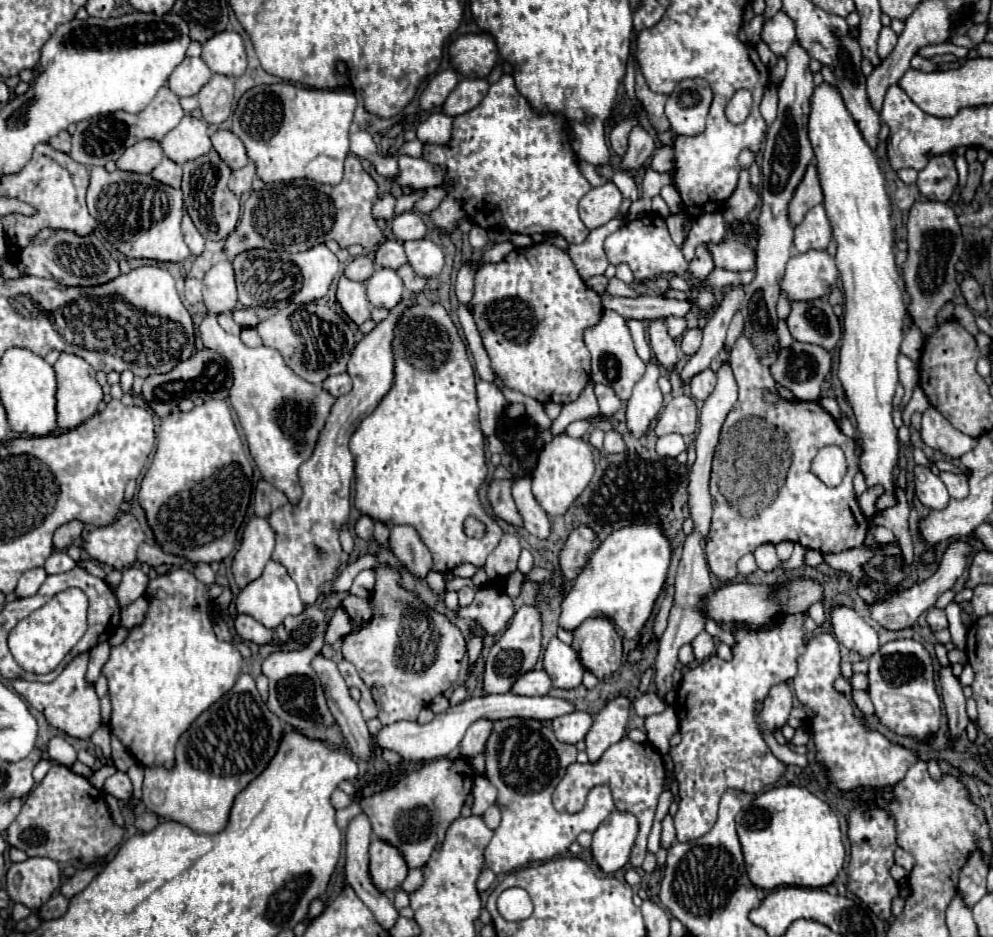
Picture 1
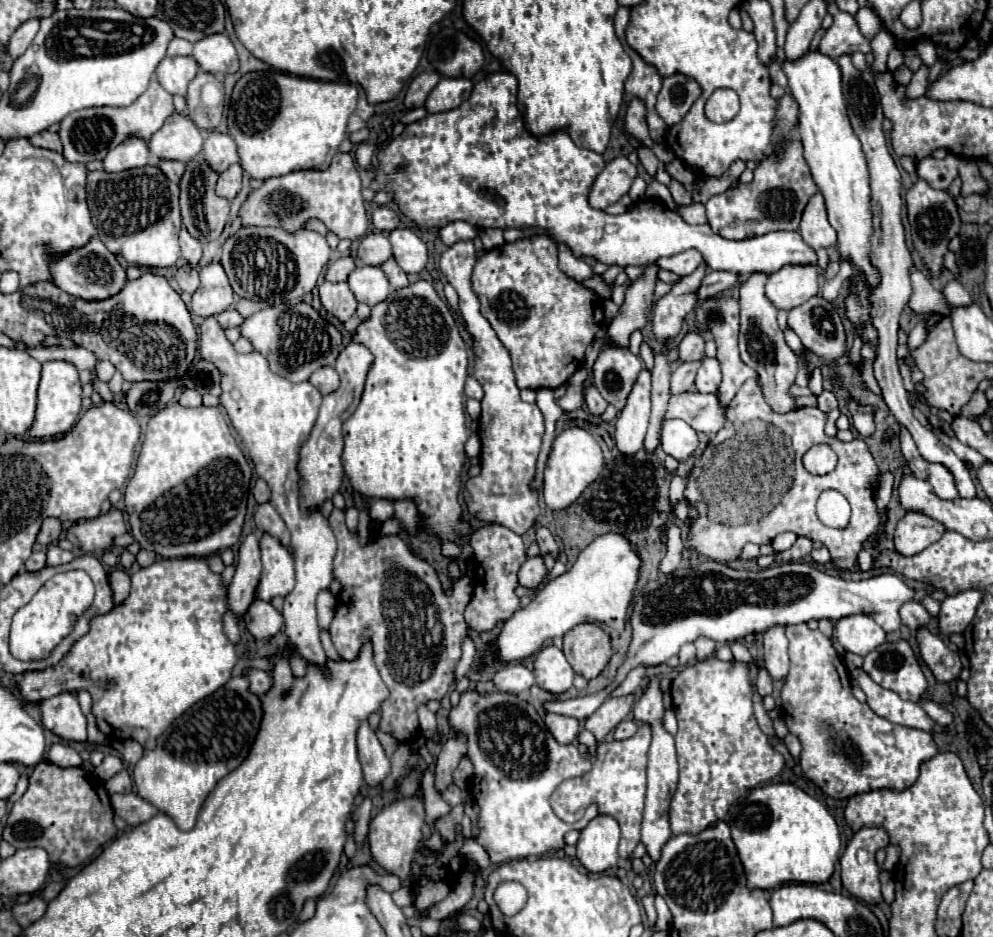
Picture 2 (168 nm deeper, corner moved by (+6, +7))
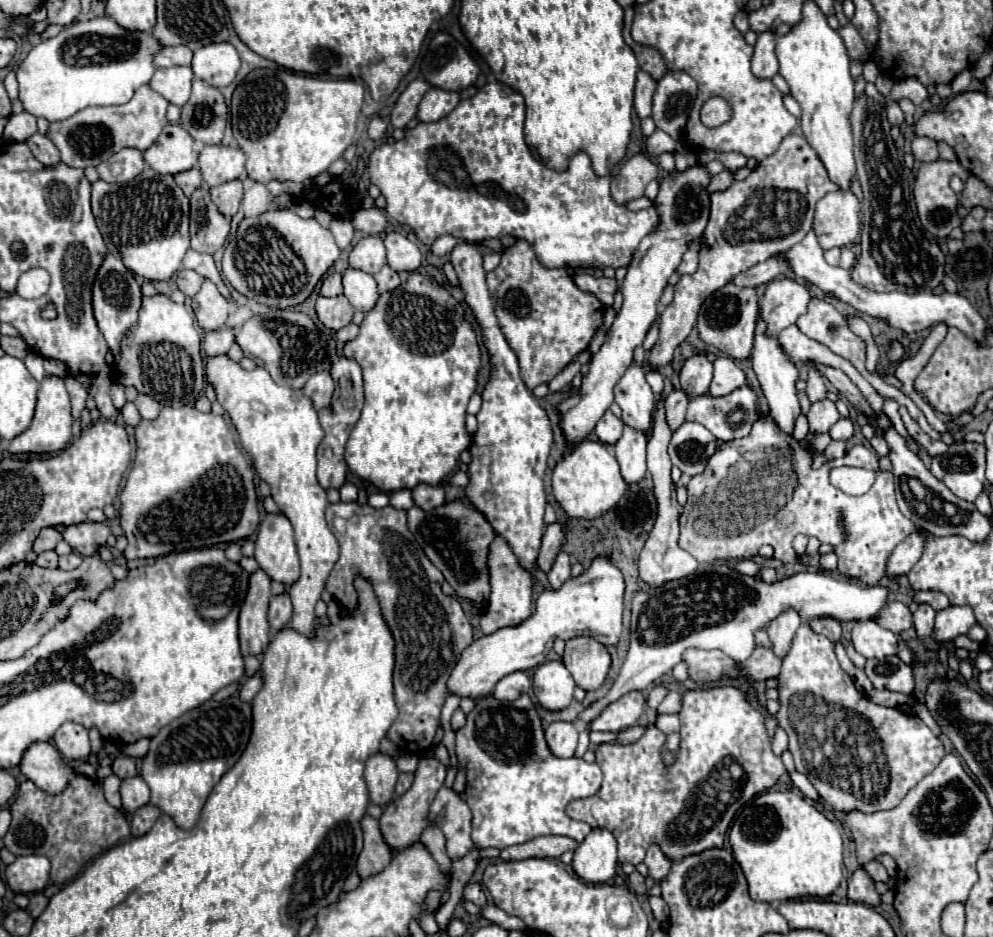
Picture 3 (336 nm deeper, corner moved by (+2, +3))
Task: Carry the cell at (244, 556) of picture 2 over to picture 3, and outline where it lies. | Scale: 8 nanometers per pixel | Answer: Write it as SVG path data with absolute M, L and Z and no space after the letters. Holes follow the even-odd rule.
M262 569L254 571L238 621L242 655L260 655L270 641L270 625L266 617L270 597L270 577Z

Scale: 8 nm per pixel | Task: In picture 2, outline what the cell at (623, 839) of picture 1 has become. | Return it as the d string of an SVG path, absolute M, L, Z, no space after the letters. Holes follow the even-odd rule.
M596 815L580 833L576 857L592 873L604 873L618 863L620 825L614 817Z

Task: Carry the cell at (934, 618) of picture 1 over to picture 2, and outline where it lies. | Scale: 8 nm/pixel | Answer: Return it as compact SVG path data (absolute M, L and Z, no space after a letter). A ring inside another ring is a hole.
M910 601L910 603L902 605L900 607L900 617L902 617L902 623L912 627L912 629L922 629L932 619L930 613L924 609L924 605L920 601Z

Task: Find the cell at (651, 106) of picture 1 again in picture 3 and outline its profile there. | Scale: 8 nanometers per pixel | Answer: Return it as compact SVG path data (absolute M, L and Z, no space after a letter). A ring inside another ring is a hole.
M632 7L624 9L624 39L626 39L626 43L632 47L632 51L636 53L636 59L638 59L640 67L642 67L644 71L648 71L648 73L658 81L658 79L664 75L664 71L666 71L664 59L662 59L662 55L660 55L658 49L648 47L648 45L640 45L640 43L636 43L636 41L632 39L632 35L630 35L632 17L634 17L634 9L632 9Z

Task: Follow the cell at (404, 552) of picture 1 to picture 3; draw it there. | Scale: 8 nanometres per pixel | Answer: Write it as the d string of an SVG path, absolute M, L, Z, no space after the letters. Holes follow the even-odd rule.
M420 483L412 489L414 493L414 501L418 507L422 507L424 511L430 511L438 505L444 503L444 485L428 485L428 483Z

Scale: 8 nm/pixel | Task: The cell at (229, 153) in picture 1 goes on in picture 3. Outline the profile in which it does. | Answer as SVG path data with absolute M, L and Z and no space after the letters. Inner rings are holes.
M224 145L204 147L198 157L198 167L208 187L216 187L244 177L246 175L244 163L246 163L246 155L240 149L224 147Z

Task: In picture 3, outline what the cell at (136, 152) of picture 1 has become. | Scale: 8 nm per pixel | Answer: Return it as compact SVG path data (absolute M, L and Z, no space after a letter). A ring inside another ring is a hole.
M122 149L116 155L112 155L108 161L100 163L96 167L102 181L108 183L126 183L132 181L132 177L138 177L144 169L146 161L142 151L138 149Z

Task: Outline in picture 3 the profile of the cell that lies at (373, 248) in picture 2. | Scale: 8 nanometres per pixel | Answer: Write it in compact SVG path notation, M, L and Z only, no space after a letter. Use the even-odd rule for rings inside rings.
M376 235L360 239L350 251L348 263L352 269L360 269L370 275L378 273L386 265L386 247L382 239Z

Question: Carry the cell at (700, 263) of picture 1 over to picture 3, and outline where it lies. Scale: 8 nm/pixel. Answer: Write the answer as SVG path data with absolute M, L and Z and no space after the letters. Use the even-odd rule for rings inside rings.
M688 249L684 253L684 257L682 257L682 261L680 261L680 265L678 265L676 271L680 275L686 275L686 273L694 273L696 267L698 267L698 251L696 249Z

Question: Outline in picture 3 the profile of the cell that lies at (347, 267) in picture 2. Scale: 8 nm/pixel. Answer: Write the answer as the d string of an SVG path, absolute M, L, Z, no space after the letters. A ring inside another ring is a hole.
M328 273L322 281L320 295L324 297L336 297L342 293L342 275L340 273Z

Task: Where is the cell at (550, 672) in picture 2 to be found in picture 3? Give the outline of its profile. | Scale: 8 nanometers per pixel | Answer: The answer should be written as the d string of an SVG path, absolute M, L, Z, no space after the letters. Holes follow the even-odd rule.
M546 661L534 673L534 695L542 709L560 711L572 701L574 679L562 661Z

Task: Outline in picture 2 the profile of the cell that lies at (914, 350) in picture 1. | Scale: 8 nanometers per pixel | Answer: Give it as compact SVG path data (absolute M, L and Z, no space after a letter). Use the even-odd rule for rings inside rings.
M916 267L910 269L910 281L912 281L912 297L908 301L908 307L912 309L912 313L924 315L928 313L928 309L936 309L936 313L946 315L952 311L944 293L934 289L932 283L926 279L926 275L920 269Z

